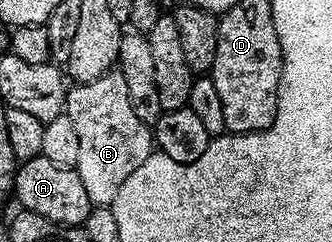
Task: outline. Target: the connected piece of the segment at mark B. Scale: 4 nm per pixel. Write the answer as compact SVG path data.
M120 71L104 73L94 81L74 84L65 95L65 112L79 135L79 163L76 171L83 179L83 187L94 206L112 206L123 179L139 168L139 163L154 152L155 142L143 119L135 116L131 98L127 95L127 82Z

